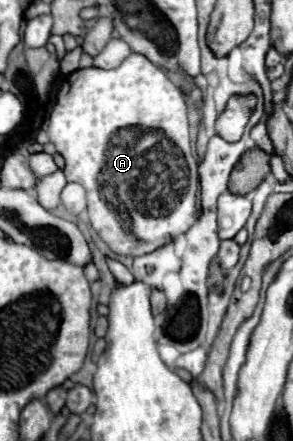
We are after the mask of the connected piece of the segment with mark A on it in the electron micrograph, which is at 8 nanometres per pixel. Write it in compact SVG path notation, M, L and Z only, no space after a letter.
M130 53L122 65L118 65L116 69L100 69L100 67L86 67L86 69L76 69L72 71L64 83L58 89L58 99L56 105L50 113L48 119L48 139L50 143L54 143L56 151L64 157L66 167L66 179L80 183L86 193L88 193L88 217L90 217L90 225L94 227L94 231L100 235L100 239L116 253L116 255L146 255L152 253L164 245L168 245L170 241L174 241L176 237L180 237L182 233L186 233L194 221L196 221L196 191L198 191L198 161L192 149L192 141L190 141L190 133L188 133L188 117L186 117L188 109L186 109L186 101L182 91L166 77L166 73L156 67L150 59L146 59L140 53Z

